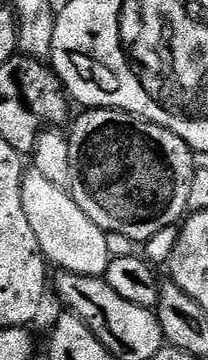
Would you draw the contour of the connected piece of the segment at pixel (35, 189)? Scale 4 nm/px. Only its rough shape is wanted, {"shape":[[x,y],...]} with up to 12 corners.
{"shape":[[24,170],[25,217],[48,264],[106,276],[102,231],[70,190]]}

